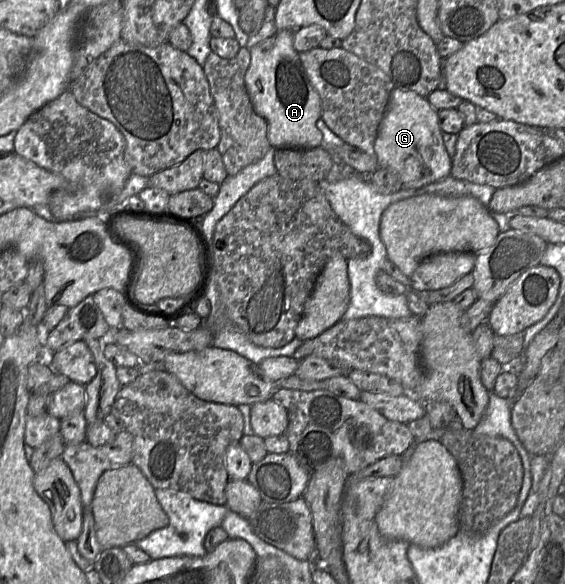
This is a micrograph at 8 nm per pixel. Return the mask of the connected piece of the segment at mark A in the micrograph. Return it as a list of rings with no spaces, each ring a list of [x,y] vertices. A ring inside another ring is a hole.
[[[281,30],[252,46],[245,85],[254,111],[267,122],[267,137],[272,147],[311,149],[322,144],[323,135],[316,127],[316,121],[321,117],[321,101],[305,74],[299,53],[293,47],[293,38],[293,30]]]

